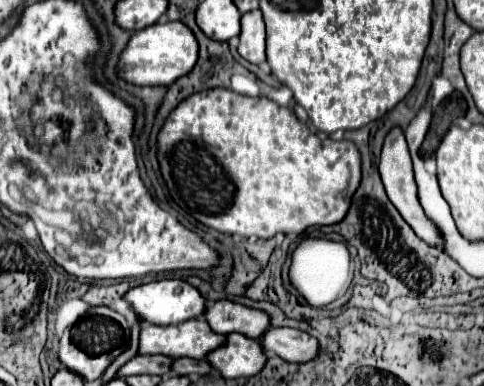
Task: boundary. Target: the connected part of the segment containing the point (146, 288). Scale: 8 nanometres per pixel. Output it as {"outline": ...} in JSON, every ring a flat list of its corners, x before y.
{"outline":[[160,279,146,285,138,285,130,289,124,299,132,303,138,319,154,325,174,325,174,323,190,321,194,317,200,317,206,311,206,299,200,295,200,291,180,279]]}

